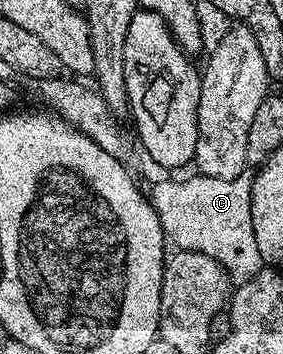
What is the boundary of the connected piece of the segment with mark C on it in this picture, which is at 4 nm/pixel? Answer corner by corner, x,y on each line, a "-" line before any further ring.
246,168
233,179
192,176
185,180
170,178
150,185
149,199
162,222
164,235
168,239
175,238
179,250
205,253
216,260
232,281
253,278
264,265
252,228
254,171

